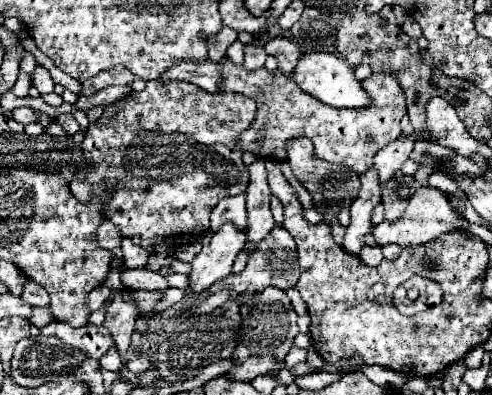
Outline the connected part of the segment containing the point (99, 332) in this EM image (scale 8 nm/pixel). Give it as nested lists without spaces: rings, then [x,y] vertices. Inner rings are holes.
[[[54,321],[46,327],[42,327],[40,331],[42,331],[42,335],[54,335],[58,339],[64,339],[72,347],[86,351],[88,357],[92,357],[92,359],[100,359],[114,343],[110,331],[106,327],[96,327],[96,325],[86,325],[86,327],[74,329],[68,323]]]

